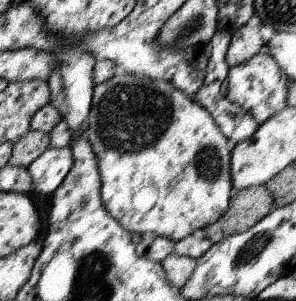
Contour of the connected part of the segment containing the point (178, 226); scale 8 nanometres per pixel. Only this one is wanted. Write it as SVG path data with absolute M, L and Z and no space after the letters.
M117 66L114 77L101 85L95 85L87 122L89 127L87 127L85 137L93 149L95 159L97 159L97 169L99 169L101 179L100 197L103 206L108 210L109 216L113 217L113 220L116 220L125 231L129 231L131 234L155 233L155 235L169 237L173 241L180 241L195 231L201 232L207 225L211 225L217 219L225 216L233 197L229 169L232 144L225 138L213 117L201 105L193 101L191 96L185 96L185 93L174 89L167 81L150 80L146 77L133 75L126 72L121 66Z

